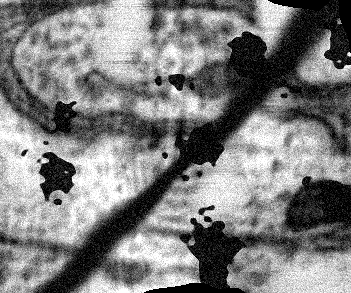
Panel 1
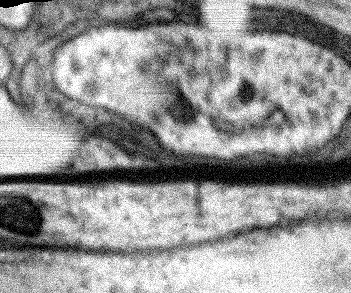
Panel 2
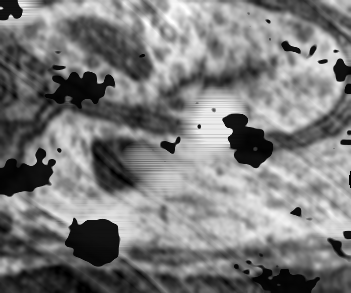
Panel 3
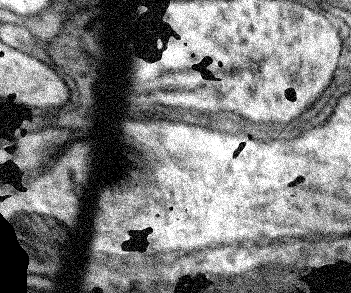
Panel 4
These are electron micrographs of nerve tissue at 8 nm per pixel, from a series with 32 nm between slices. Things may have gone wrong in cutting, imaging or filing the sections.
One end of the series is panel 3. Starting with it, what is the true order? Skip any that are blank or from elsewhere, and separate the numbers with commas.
3, 4, 1, 2

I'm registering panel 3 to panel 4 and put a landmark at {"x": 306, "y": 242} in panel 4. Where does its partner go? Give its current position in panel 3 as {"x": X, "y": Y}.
{"x": 307, "y": 247}

